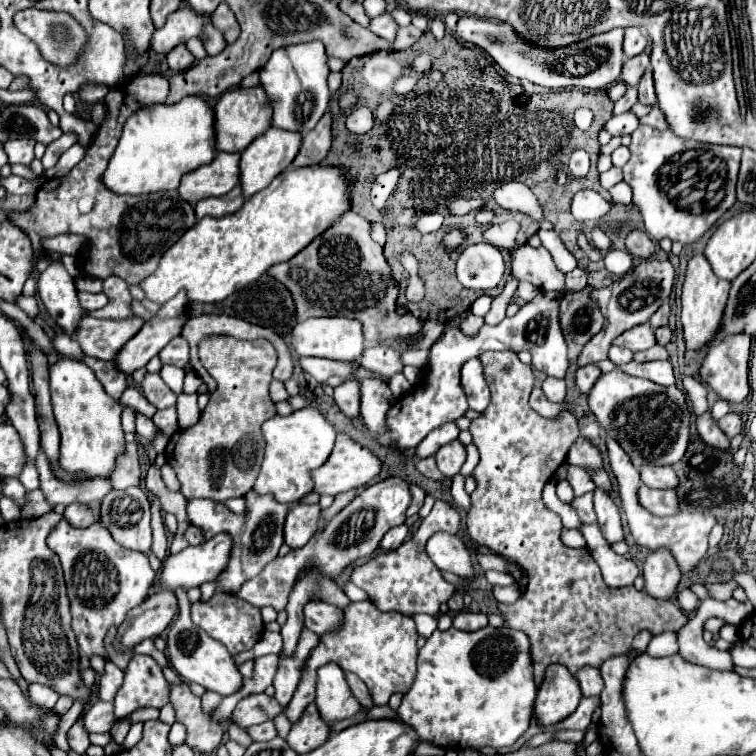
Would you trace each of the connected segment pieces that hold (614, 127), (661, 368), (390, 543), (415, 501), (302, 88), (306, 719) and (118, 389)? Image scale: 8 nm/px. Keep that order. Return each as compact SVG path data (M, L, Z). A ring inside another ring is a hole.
M630 111L628 113L622 113L622 115L614 115L606 125L604 129L610 133L610 135L630 135L634 129L638 127L638 117L632 115Z
M630 361L626 365L620 367L624 373L628 375L634 375L634 377L644 377L644 379L650 379L658 385L674 385L676 383L676 377L672 373L672 365L670 361L650 361L650 363L638 363L638 361Z
M406 525L392 527L392 529L390 529L390 531L388 531L388 533L382 537L382 541L380 541L380 547L382 547L382 549L386 549L386 551L398 549L398 547L404 543L406 535L408 535L408 527L406 527Z
M410 485L410 493L412 493L412 503L410 503L406 515L414 515L414 513L418 513L418 509L422 507L424 497L426 497L426 493L422 491L422 487L418 487L418 485Z
M320 41L288 45L272 53L270 61L260 69L260 87L268 95L272 107L272 127L296 131L300 135L316 127L330 103L330 91L326 81L330 69L326 65L326 59L328 57Z
M310 703L302 715L302 719L292 725L290 735L288 735L288 745L296 751L296 753L310 753L316 747L324 745L328 741L332 733L330 723L324 723L324 719L320 719L320 711L316 709L314 703Z
M80 357L78 361L82 361L82 363L86 363L92 371L94 371L94 375L96 375L96 379L102 383L102 387L106 389L106 393L112 397L112 399L119 400L120 395L124 393L124 389L128 387L126 383L126 377L124 377L124 373L120 373L118 369L114 369L114 363L110 361L100 361L100 359L96 359L96 357Z

